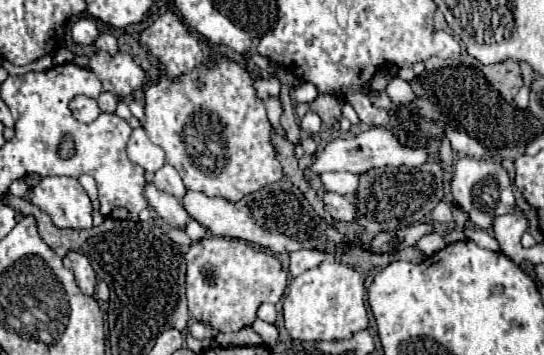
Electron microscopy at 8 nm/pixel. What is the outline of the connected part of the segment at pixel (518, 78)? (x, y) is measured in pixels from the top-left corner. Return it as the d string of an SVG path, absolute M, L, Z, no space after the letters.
M504 61L504 63L498 63L498 65L484 67L484 77L488 79L488 83L496 91L500 91L500 95L506 101L512 101L516 97L518 89L524 85L520 65L516 61Z

